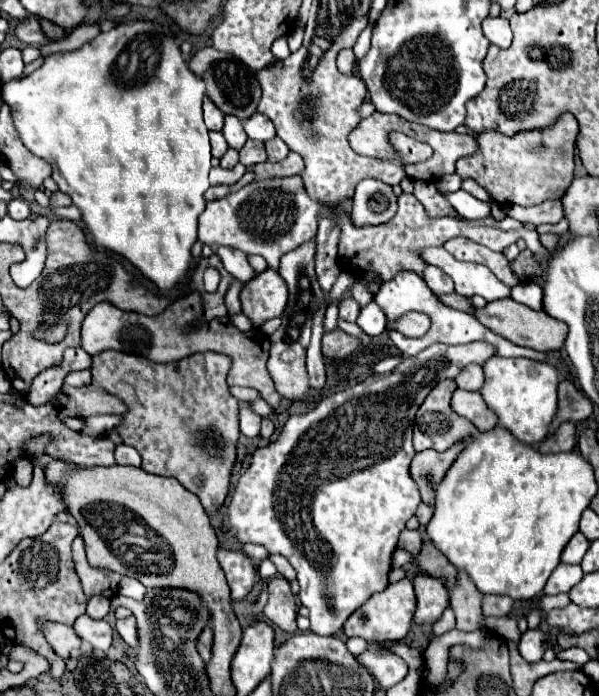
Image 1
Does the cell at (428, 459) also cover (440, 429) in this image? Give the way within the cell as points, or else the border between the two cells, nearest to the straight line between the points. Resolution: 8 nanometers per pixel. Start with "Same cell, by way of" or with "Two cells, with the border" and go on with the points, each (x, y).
Two cells, with the border (416, 453), (421, 453), (423, 450), (428, 449), (446, 452), (459, 442), (468, 439)

